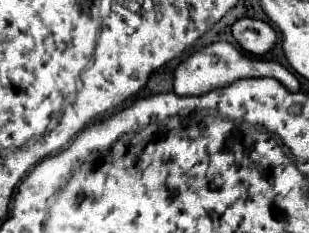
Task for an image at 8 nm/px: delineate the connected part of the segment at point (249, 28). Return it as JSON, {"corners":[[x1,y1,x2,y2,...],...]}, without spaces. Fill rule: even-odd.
{"corners":[[254,18,236,20,232,26,232,34,238,40,238,44,254,56,268,54,278,40,274,28,268,22,254,20]]}

